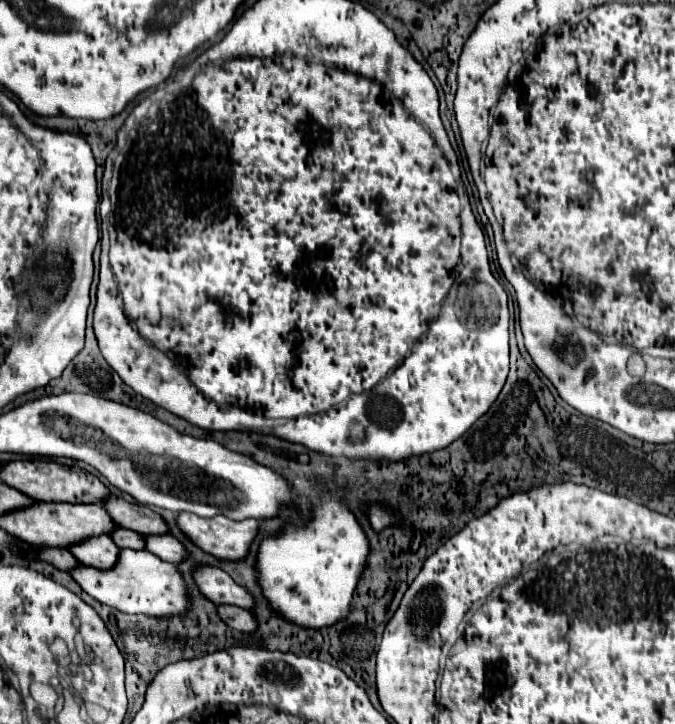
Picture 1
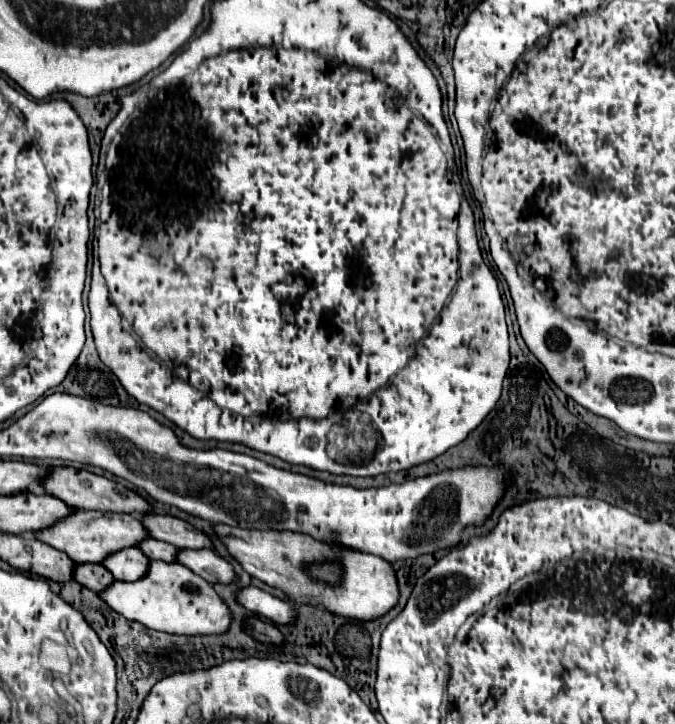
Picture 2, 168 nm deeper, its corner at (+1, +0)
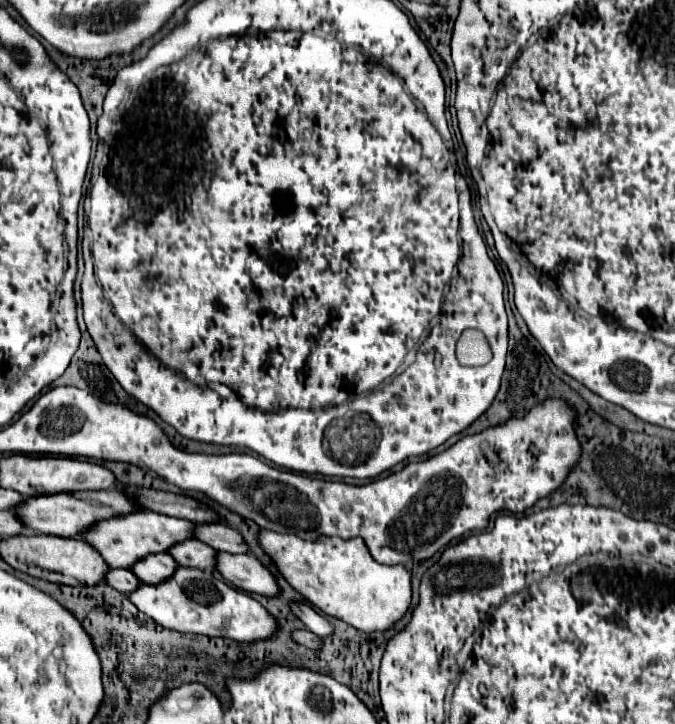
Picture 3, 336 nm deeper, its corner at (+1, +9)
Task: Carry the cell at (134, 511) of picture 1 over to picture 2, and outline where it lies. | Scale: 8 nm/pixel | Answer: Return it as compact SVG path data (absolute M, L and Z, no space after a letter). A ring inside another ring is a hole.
M145 512L139 520L149 536L173 544L175 548L211 548L209 538L185 520L157 512Z

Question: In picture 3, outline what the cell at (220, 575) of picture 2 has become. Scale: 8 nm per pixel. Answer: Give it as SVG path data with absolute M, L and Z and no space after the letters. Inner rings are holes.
M219 553L217 571L237 589L243 589L247 593L257 593L265 597L281 595L281 587L277 585L275 575L253 555Z

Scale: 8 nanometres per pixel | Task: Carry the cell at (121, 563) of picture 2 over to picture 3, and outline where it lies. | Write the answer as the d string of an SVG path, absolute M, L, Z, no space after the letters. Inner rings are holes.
M161 553L161 555L149 555L149 559L143 559L131 571L145 583L155 585L155 583L163 583L171 579L177 567L179 567L177 561L169 553Z

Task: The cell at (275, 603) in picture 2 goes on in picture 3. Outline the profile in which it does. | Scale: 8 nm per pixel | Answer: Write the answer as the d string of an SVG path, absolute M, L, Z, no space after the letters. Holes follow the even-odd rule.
M293 603L293 611L305 623L305 627L309 631L313 631L315 635L319 635L319 637L331 637L333 635L333 625L325 617L321 617L319 613L315 613L309 605Z

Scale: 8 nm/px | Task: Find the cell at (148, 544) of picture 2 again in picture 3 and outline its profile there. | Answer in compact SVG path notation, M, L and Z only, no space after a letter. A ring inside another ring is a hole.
M191 539L189 543L177 543L177 547L173 547L173 551L169 553L173 555L173 559L177 559L181 567L195 567L195 569L215 567L217 557L217 551L213 547L197 539Z

